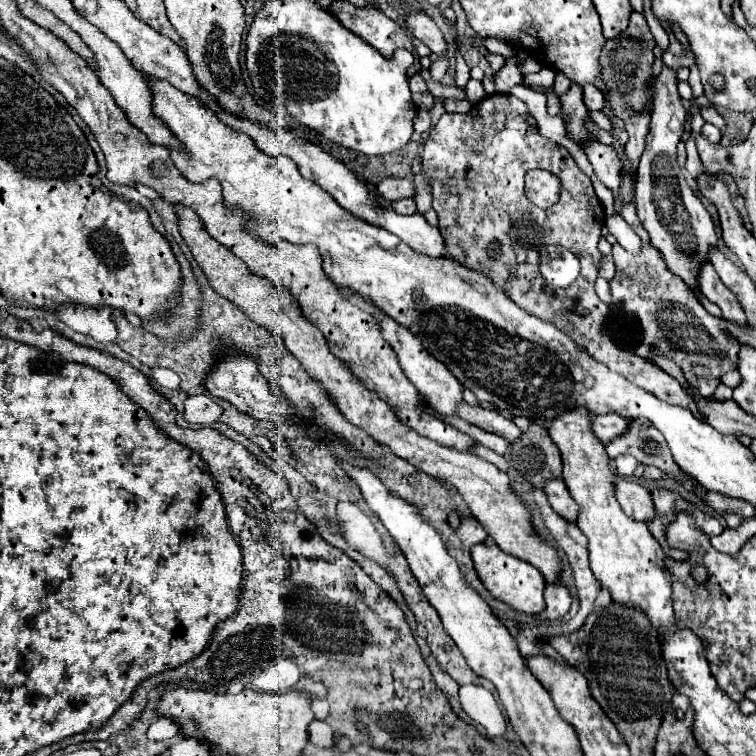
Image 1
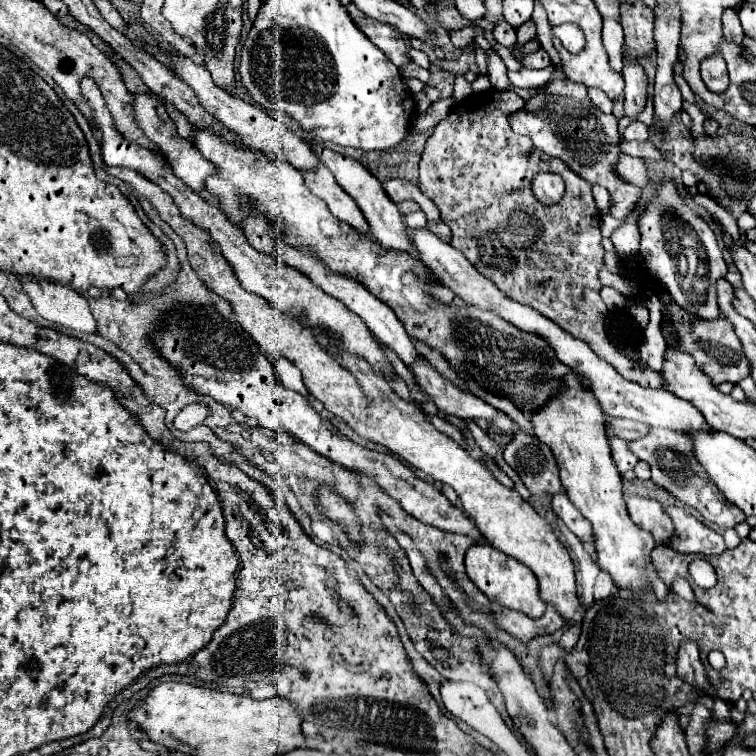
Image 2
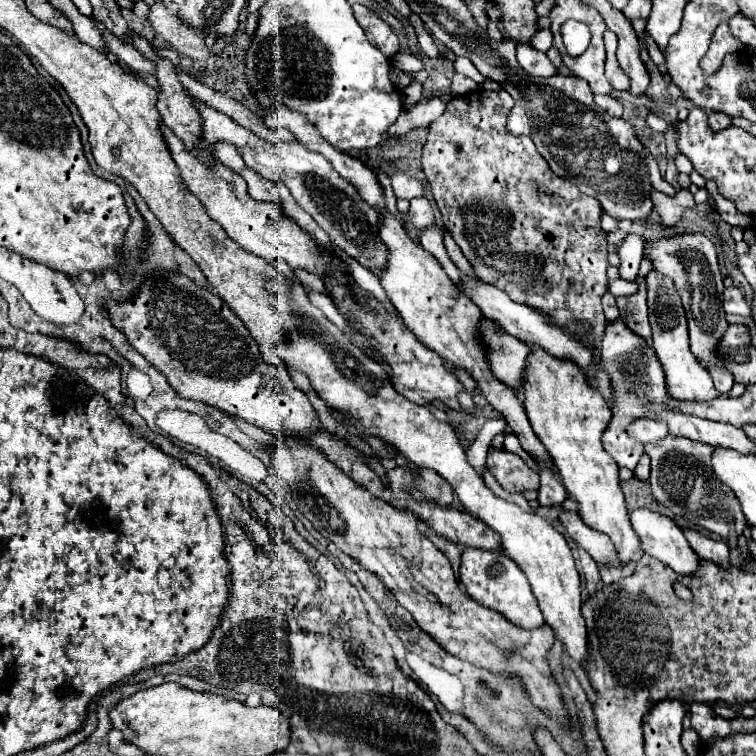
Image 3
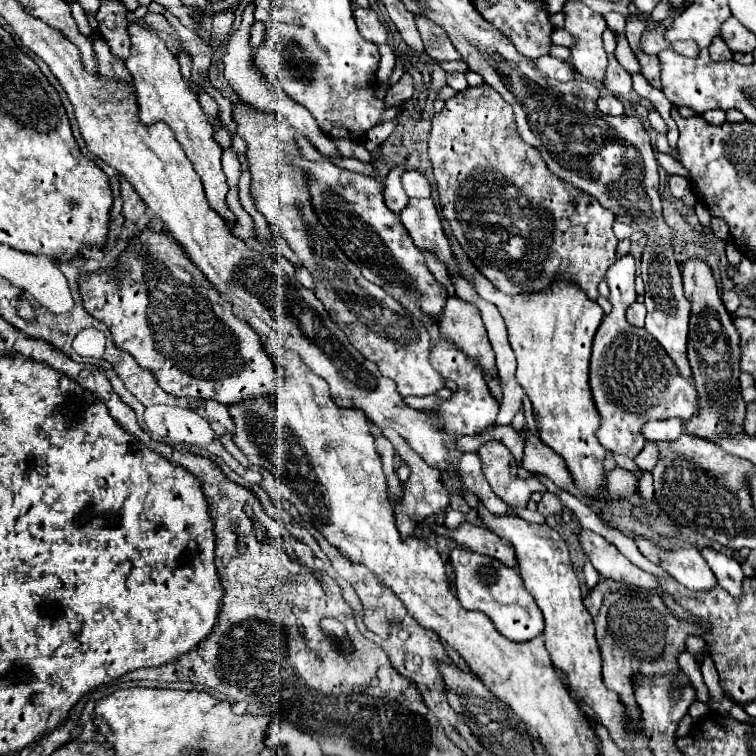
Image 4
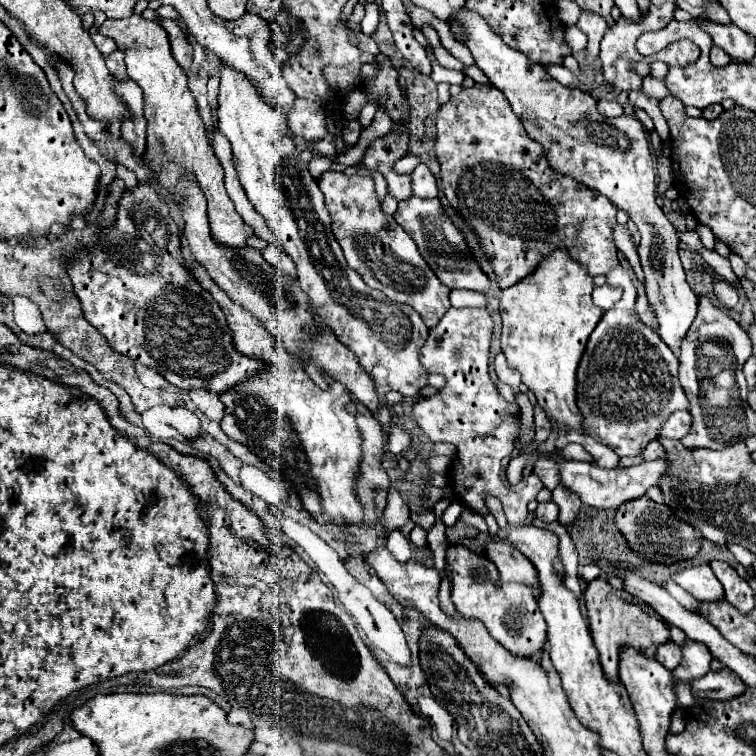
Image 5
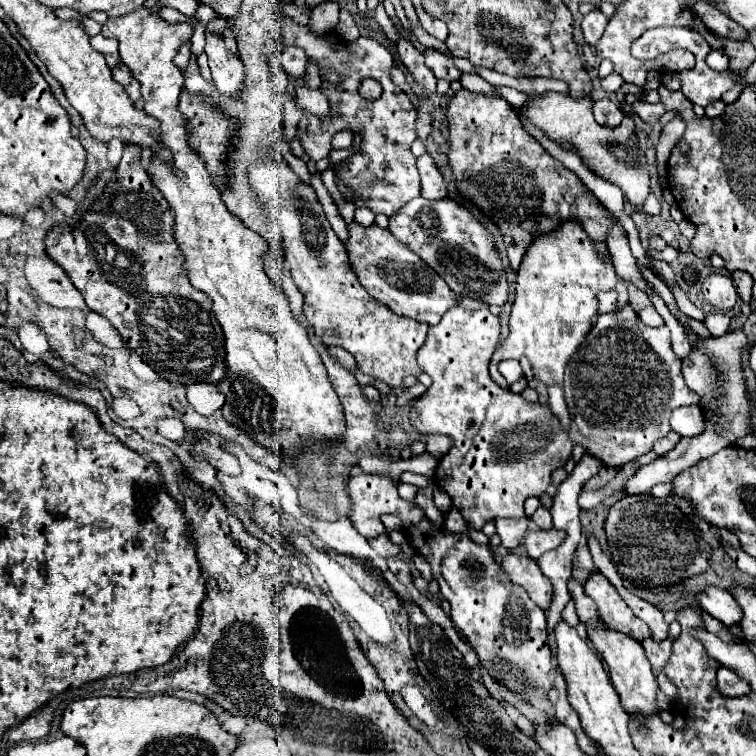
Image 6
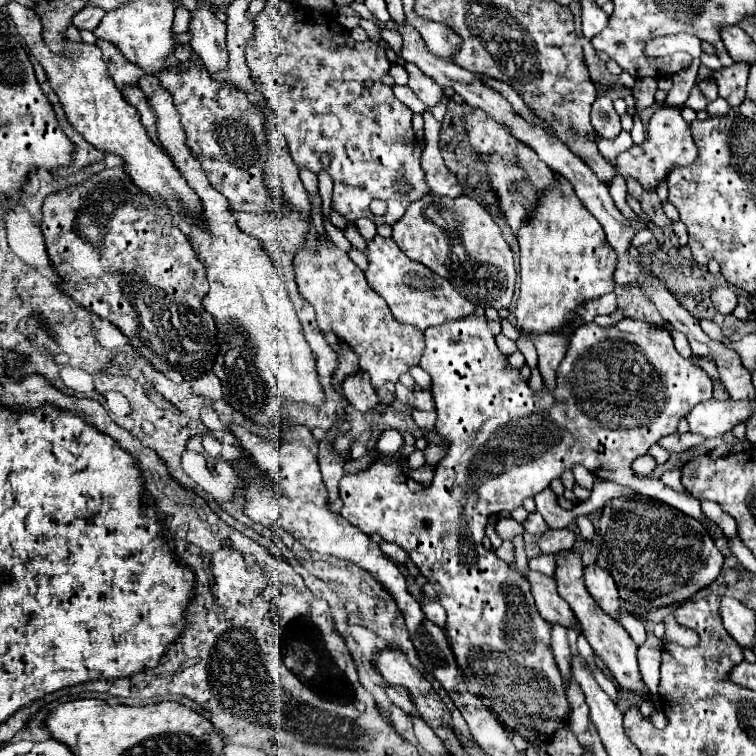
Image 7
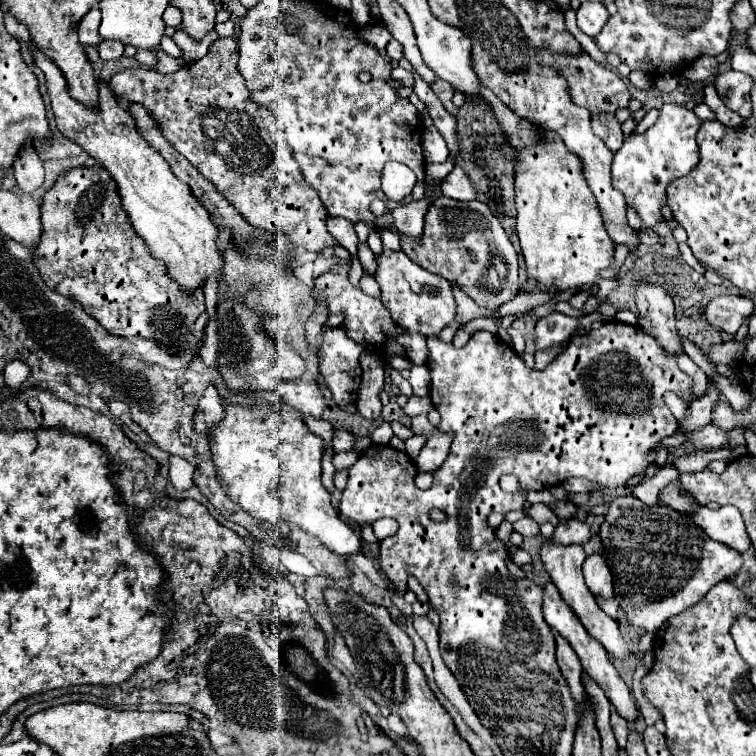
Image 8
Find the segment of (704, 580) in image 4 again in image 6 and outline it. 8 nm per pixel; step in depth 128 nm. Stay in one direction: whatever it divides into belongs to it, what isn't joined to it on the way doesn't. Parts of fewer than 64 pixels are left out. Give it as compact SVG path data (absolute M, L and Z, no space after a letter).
M706 586L696 594L700 606L712 614L714 618L718 618L722 624L730 626L730 624L738 624L740 622L740 606L736 604L736 600L732 598L732 594L724 588L718 586Z

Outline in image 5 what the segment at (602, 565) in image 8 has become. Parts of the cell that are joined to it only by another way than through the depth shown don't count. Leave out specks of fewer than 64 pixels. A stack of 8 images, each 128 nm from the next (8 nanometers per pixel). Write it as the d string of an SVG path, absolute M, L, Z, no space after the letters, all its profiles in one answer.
M598 576L588 584L584 590L584 602L588 610L588 626L592 620L592 638L600 652L600 664L604 668L604 674L608 680L618 680L618 664L620 664L620 652L624 646L630 646L634 650L640 650L646 658L656 658L656 648L660 644L670 642L670 626L658 618L656 610L646 604L640 598L628 596L628 592L618 590L610 586L604 576Z

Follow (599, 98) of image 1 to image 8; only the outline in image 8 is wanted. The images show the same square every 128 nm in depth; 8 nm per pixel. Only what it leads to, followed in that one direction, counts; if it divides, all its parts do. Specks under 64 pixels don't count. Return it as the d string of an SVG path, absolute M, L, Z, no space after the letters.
M600 112L592 116L592 128L594 132L604 140L604 144L616 152L622 142L624 142L624 134L620 130L620 122L616 120L616 116L612 116L610 112Z

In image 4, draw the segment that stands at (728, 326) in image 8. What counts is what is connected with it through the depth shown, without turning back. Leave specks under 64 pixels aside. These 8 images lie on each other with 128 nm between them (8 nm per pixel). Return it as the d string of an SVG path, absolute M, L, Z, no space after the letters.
M734 288L722 292L722 301L730 314L734 314L740 308L740 296L738 296L738 292Z

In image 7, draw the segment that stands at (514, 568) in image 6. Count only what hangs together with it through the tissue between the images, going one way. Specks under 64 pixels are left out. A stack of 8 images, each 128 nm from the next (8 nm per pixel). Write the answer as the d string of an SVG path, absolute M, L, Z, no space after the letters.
M516 548L514 566L530 582L530 590L532 590L532 596L534 596L534 602L536 602L536 608L538 608L540 616L548 622L558 622L562 626L576 628L576 618L572 616L572 610L568 608L564 598L558 596L556 580L540 574L540 572L530 570L524 548Z

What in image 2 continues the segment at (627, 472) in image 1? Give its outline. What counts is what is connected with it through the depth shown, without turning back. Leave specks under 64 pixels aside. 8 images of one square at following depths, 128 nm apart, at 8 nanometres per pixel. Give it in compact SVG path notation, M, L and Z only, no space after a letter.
M612 438L612 440L610 440L610 448L612 448L614 464L616 464L616 468L618 468L620 474L624 474L624 472L628 472L628 470L634 470L638 458L636 458L632 452L628 452L628 444L626 444L624 440Z

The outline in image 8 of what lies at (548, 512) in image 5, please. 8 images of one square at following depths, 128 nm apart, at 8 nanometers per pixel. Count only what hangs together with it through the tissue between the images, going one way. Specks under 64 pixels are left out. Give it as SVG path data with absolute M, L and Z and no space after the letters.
M522 518L522 520L514 522L512 526L514 526L514 530L520 532L522 536L538 536L538 534L540 534L540 526L538 526L538 522L534 522L532 518Z

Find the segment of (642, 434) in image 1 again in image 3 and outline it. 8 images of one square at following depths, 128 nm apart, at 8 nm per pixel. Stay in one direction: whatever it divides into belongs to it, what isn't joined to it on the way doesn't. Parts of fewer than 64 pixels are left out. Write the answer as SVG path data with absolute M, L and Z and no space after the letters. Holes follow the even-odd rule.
M668 434L666 438L654 444L646 444L644 450L652 460L652 476L650 476L652 492L656 500L662 502L672 514L686 516L694 524L722 538L738 536L744 532L746 520L744 520L744 514L740 512L738 500L712 474L712 468L710 468L712 446L690 438ZM690 484L692 484L692 490L690 490ZM690 492L694 494L694 498L690 498Z

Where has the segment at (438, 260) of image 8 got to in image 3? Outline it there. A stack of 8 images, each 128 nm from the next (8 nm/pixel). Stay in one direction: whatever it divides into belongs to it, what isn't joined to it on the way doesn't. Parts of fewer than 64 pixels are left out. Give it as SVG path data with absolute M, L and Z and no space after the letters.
M416 198L416 200L410 200L410 218L412 222L418 226L418 228L426 228L428 224L434 222L434 212L428 204L426 198Z

